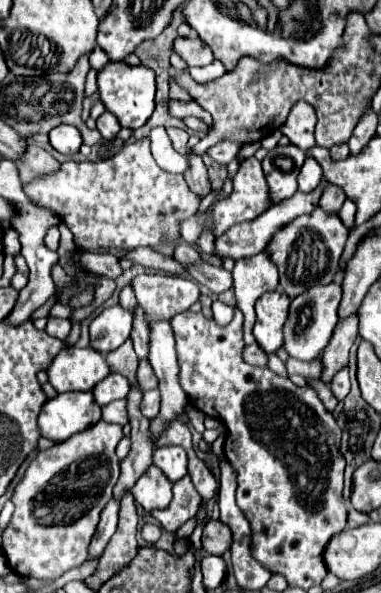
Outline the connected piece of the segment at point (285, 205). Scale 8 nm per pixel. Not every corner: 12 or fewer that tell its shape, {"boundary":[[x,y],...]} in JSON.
{"boundary":[[324,189],[296,191],[264,215],[216,239],[220,257],[252,257],[300,215],[318,207]]}

